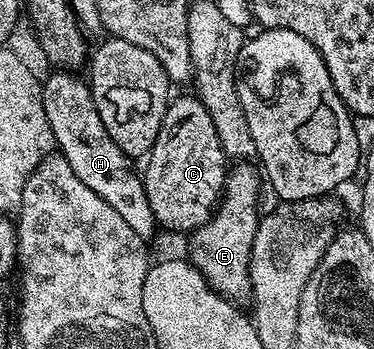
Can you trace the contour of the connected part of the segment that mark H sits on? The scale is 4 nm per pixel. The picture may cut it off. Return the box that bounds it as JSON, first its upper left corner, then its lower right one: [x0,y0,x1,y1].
[42,69,159,240]

